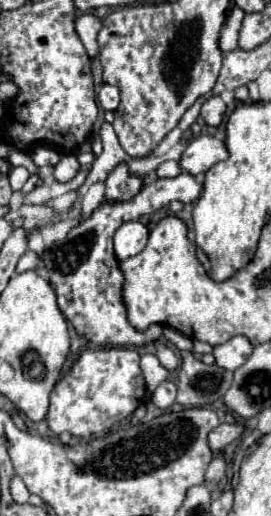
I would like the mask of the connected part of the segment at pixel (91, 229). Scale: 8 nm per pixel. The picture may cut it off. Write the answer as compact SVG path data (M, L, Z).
M181 172L175 178L157 178L153 184L143 184L137 196L125 202L105 200L89 218L83 218L67 234L61 246L51 246L41 254L41 268L49 278L57 294L57 306L65 320L73 324L77 336L93 342L101 348L117 346L147 346L163 336L163 326L149 326L147 330L137 330L127 318L127 306L123 302L125 278L119 268L119 260L113 252L115 230L129 220L139 220L145 214L153 214L173 200L183 204L197 200L201 184L195 176Z

